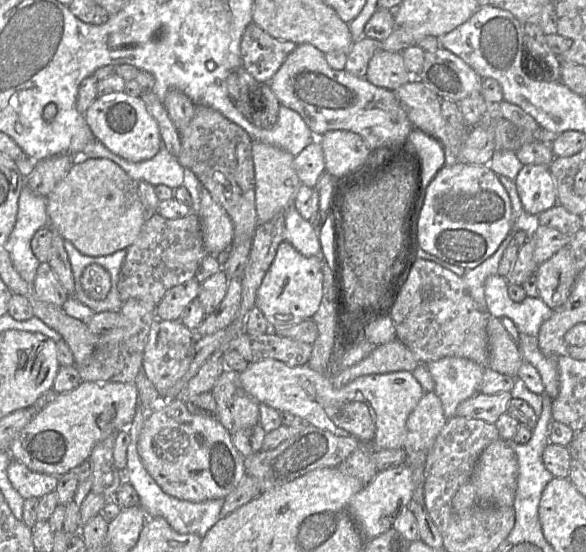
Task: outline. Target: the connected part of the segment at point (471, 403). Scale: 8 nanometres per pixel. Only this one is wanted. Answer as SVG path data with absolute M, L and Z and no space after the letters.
M478 392L458 405L456 416L495 424L499 417L506 413L511 399L510 392L493 395Z

